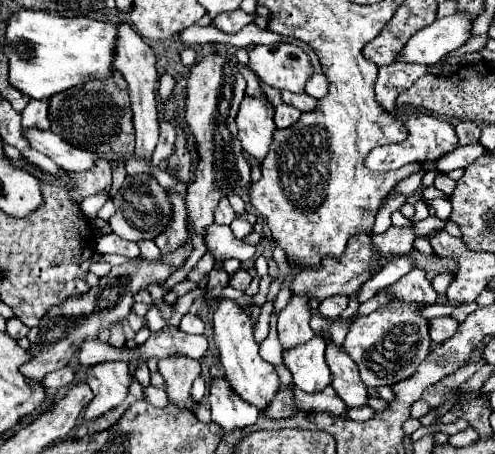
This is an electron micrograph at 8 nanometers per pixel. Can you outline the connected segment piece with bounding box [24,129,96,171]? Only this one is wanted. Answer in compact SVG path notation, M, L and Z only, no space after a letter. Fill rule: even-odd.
M24 129L24 139L30 143L32 149L48 155L58 167L66 171L88 171L96 161L94 153L86 153L84 149L66 143L52 131Z

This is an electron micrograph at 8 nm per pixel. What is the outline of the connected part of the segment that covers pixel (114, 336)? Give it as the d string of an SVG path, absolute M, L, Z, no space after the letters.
M116 323L116 325L110 327L110 339L108 339L108 345L116 347L116 349L124 349L124 347L126 347L126 337L124 337L122 323Z

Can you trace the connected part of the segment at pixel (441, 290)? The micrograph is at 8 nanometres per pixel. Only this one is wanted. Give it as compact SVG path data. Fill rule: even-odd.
M446 273L446 275L438 275L438 277L432 279L432 287L434 287L434 291L436 291L438 295L444 295L450 283L452 283L452 275L450 275L450 273Z

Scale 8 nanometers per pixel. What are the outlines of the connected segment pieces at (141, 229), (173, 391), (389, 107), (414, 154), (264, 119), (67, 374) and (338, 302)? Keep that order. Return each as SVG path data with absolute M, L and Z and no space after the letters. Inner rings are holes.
M146 173L128 175L122 187L118 189L118 193L114 195L114 205L116 205L116 213L108 219L110 229L112 233L128 241L142 241L142 239L154 241L162 231L166 231L166 227L172 221L170 195L166 193L164 187L158 185L156 179L152 179Z
M166 357L158 361L158 371L168 385L170 403L186 409L190 399L190 387L200 375L200 363L190 357Z
M392 63L380 67L378 81L376 81L376 101L386 113L396 113L396 97L398 93L406 91L418 77L428 73L428 67L434 65L400 65Z
M408 113L404 119L404 125L408 129L408 139L402 141L400 145L386 145L386 147L376 147L372 153L366 157L366 165L372 171L392 171L400 169L408 163L426 163L426 161L436 161L442 155L450 153L456 149L456 133L454 127L438 117L430 117L424 113Z
M244 97L236 117L242 149L246 149L258 163L264 161L272 143L272 133L276 129L272 117L274 107L256 97Z
M64 367L64 369L58 369L58 371L52 371L48 373L44 379L42 379L42 385L46 389L54 389L54 391L60 391L64 387L68 387L74 379L74 371L70 367Z
M336 295L336 297L330 297L330 299L324 299L320 303L320 315L328 317L328 319L336 319L340 317L340 313L348 307L348 299L344 295Z

